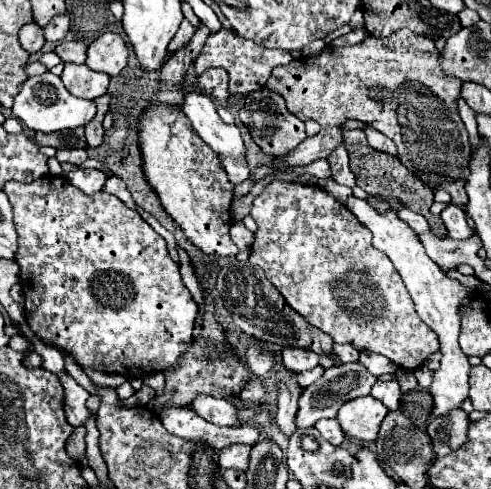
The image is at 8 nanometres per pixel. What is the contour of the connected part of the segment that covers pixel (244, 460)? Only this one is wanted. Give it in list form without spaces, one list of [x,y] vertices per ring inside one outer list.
[[[232,444],[230,448],[224,448],[218,456],[218,466],[222,470],[226,468],[236,468],[240,472],[246,472],[244,468],[248,468],[248,458],[250,458],[250,446],[246,444]]]

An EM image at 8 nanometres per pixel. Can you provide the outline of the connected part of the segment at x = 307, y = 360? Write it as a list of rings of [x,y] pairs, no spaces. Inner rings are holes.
[[[284,348],[282,350],[282,362],[290,372],[312,370],[318,366],[318,360],[320,360],[320,356],[310,350],[302,350],[302,348]]]

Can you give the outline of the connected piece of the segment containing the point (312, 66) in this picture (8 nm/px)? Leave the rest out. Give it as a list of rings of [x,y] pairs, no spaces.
[[[402,28],[386,38],[366,36],[366,40],[356,46],[326,46],[318,56],[298,58],[286,66],[274,68],[266,82],[266,88],[280,94],[286,100],[286,108],[300,120],[316,120],[322,128],[342,126],[350,118],[374,126],[378,132],[394,140],[398,160],[410,168],[410,172],[414,172],[430,188],[448,190],[452,204],[464,206],[468,202],[464,184],[470,174],[468,164],[472,148],[456,108],[460,86],[462,82],[458,78],[444,74],[440,68],[440,52],[434,40],[428,36],[418,36],[408,28]]]

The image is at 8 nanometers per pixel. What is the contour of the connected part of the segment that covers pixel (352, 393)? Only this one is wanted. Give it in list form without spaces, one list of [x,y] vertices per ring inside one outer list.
[[[350,362],[350,364],[342,364],[342,366],[332,366],[328,368],[318,382],[310,384],[308,388],[302,390],[300,394],[300,402],[298,402],[298,416],[296,416],[296,426],[298,428],[310,428],[314,426],[320,418],[336,418],[338,408],[354,398],[360,396],[368,396],[372,384],[376,382],[376,378],[358,362]]]

